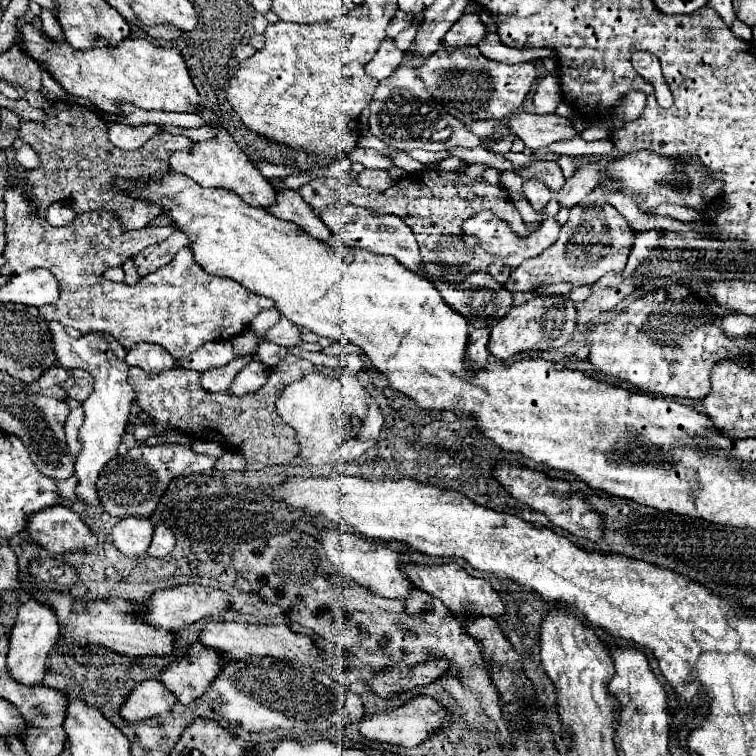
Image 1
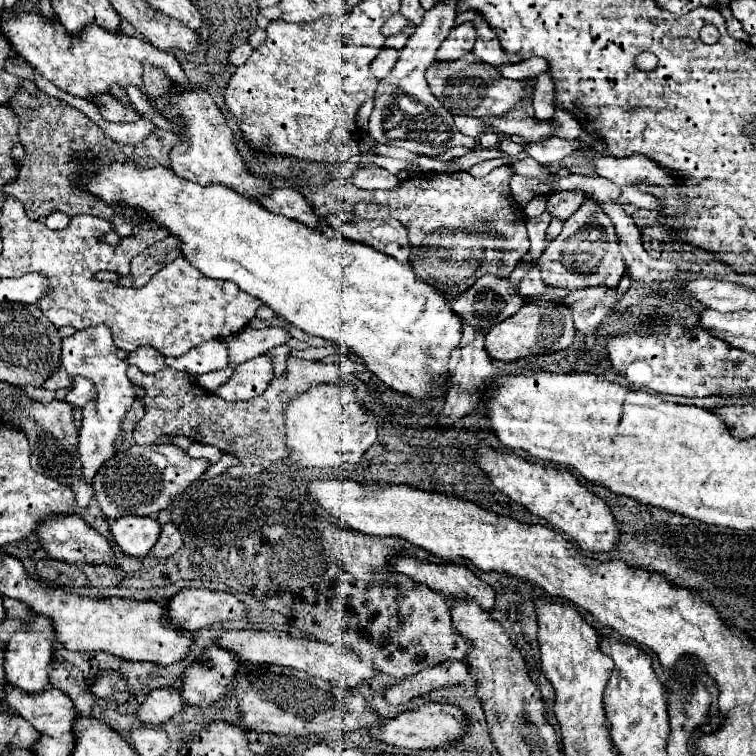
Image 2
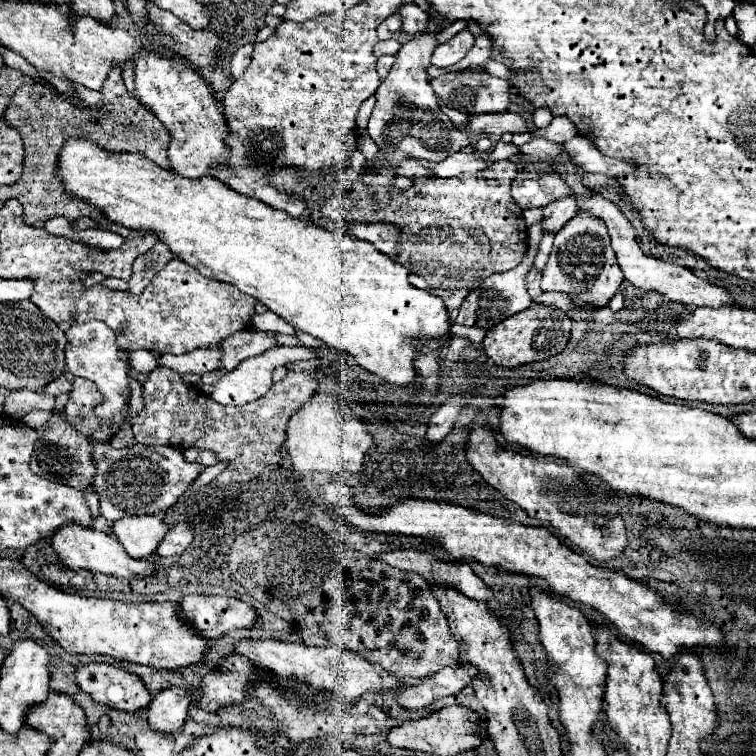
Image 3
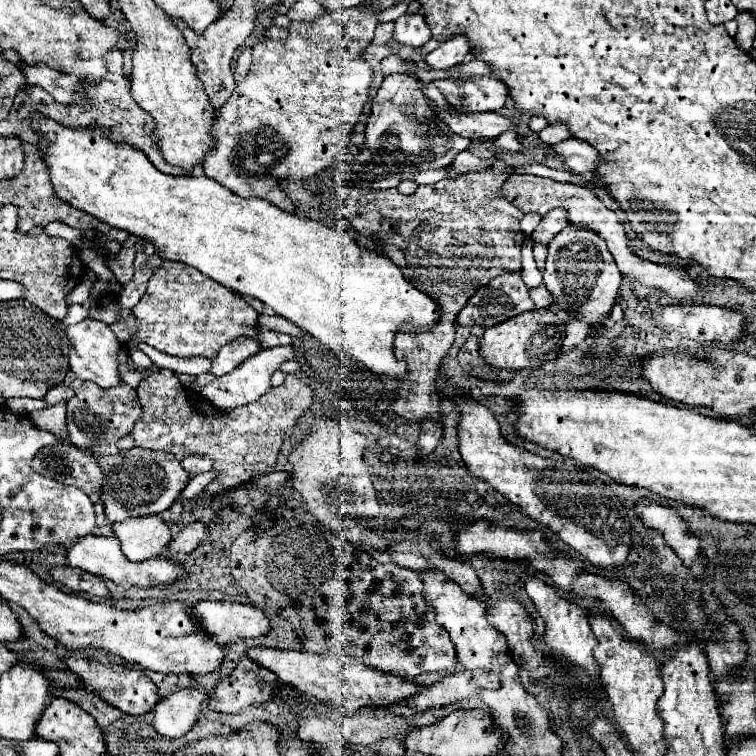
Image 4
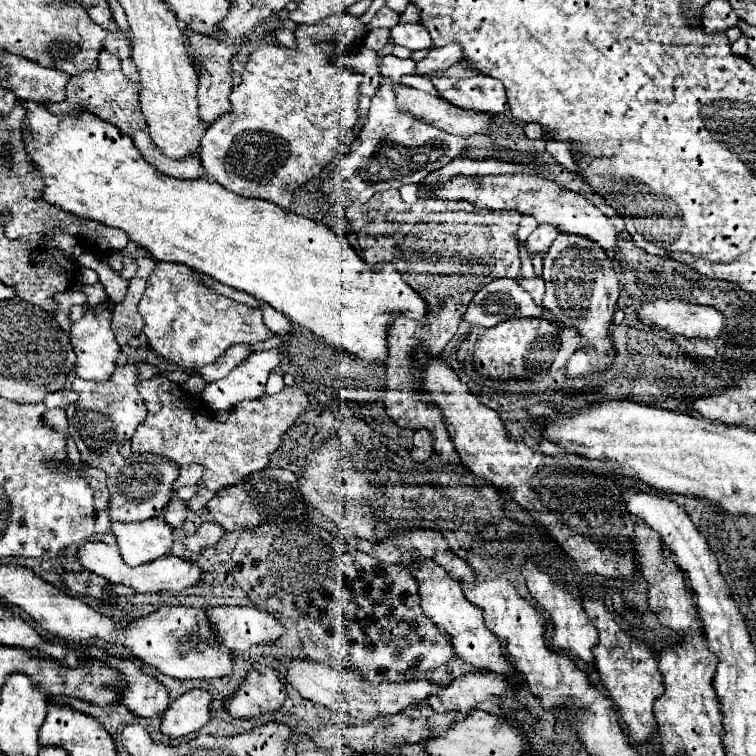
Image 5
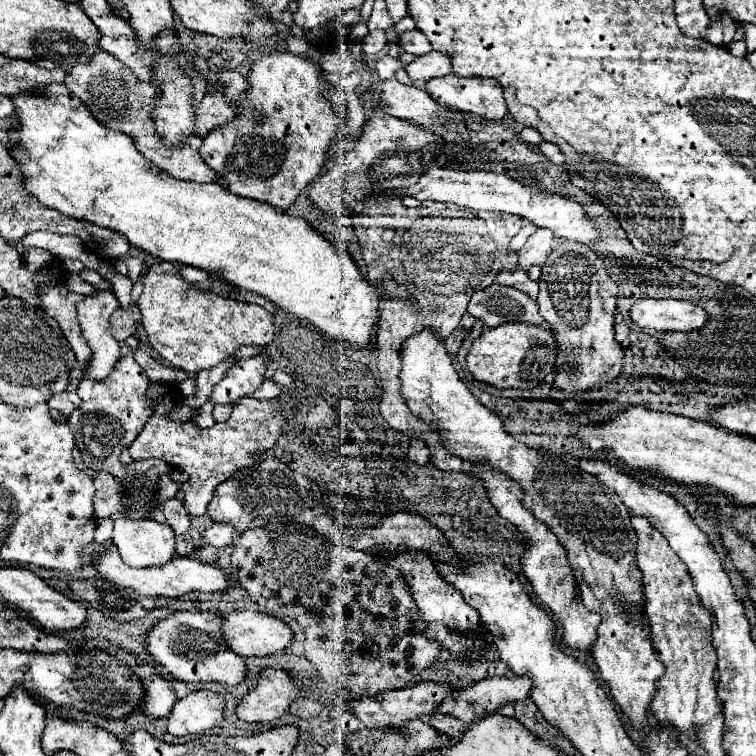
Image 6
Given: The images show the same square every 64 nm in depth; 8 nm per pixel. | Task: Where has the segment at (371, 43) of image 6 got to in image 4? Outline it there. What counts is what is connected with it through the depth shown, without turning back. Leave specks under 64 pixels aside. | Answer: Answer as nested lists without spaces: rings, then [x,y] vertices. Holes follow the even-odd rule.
[[[394,22],[378,24],[376,26],[376,32],[374,32],[374,38],[372,38],[372,44],[386,44],[386,42],[390,42],[392,28],[394,28]]]

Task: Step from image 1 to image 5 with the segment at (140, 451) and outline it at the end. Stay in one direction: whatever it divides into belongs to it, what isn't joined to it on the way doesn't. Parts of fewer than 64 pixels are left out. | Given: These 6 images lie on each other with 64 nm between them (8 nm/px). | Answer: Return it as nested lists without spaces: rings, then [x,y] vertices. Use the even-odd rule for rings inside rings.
[[[130,362],[126,366],[118,366],[108,382],[86,382],[76,378],[72,388],[78,392],[80,400],[66,408],[70,424],[68,430],[80,450],[82,462],[104,470],[108,474],[110,486],[116,486],[116,492],[112,492],[112,510],[120,512],[130,510],[132,506],[136,510],[134,514],[116,514],[120,522],[142,522],[160,516],[172,496],[172,482],[180,476],[180,466],[168,464],[168,460],[164,460],[164,464],[158,464],[158,460],[144,462],[144,456],[128,460],[118,452],[120,444],[132,438],[136,426],[142,424],[148,414],[146,404],[138,394],[138,384],[138,366]]]

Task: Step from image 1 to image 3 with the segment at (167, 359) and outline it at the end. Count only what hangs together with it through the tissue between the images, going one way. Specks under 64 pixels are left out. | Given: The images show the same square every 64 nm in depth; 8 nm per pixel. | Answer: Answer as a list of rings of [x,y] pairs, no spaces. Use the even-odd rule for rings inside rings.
[[[134,350],[128,354],[128,364],[140,372],[140,374],[150,374],[154,368],[158,368],[158,362],[154,360],[150,350]]]

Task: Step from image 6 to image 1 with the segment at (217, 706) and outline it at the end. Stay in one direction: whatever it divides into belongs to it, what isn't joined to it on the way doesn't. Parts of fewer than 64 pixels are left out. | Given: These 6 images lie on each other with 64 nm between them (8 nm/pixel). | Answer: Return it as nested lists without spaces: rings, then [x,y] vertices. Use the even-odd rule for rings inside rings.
[[[148,680],[148,684],[140,684],[140,688],[128,696],[120,714],[128,722],[138,722],[170,712],[176,700],[178,698],[162,682]]]

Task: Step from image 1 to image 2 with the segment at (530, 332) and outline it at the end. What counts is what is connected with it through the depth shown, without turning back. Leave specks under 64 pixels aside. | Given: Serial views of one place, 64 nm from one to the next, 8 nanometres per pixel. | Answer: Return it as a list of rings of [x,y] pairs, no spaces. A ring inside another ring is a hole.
[[[528,302],[524,304],[524,308],[520,308],[520,312],[516,312],[514,316],[490,328],[490,332],[484,338],[484,348],[492,360],[514,362],[526,356],[552,354],[552,352],[564,350],[572,344],[574,334],[576,334],[576,328],[572,322],[572,314],[564,304]]]

